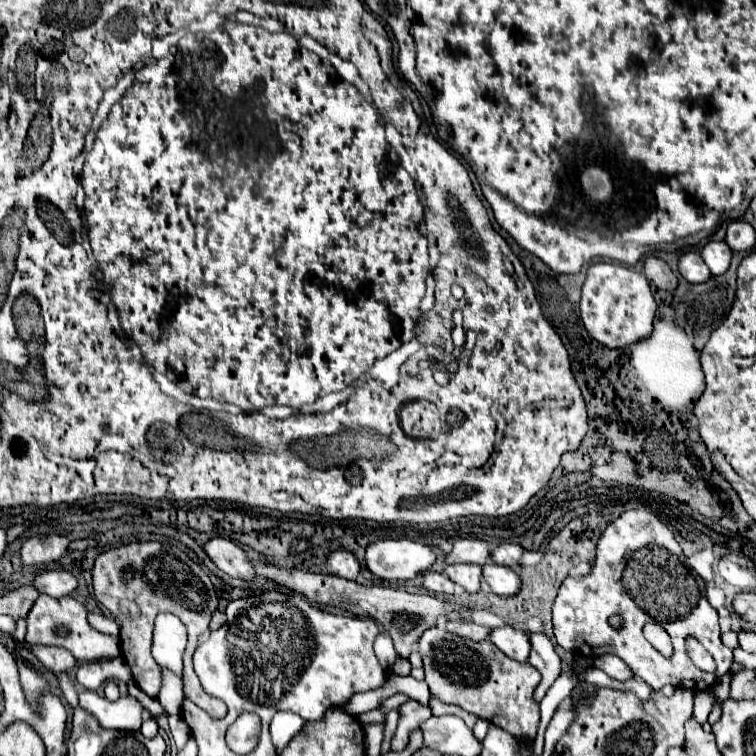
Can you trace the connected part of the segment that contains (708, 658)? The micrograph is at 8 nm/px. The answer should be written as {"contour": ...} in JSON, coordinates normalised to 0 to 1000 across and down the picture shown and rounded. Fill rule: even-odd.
{"contour":[[[921,844],[907,847],[907,862],[910,862],[913,873],[918,876],[918,881],[923,881],[926,886],[931,886],[931,889],[944,889],[947,886],[947,876],[944,876],[942,865]]]}

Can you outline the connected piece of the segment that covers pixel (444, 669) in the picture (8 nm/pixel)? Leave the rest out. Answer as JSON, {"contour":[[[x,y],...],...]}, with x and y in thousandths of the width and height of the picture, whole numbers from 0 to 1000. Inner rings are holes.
{"contour":[[[593,820],[590,831],[566,831],[553,849],[569,918],[585,929],[611,934],[616,942],[651,955],[677,974],[706,976],[714,955],[714,939],[704,926],[704,915],[714,902],[714,889],[698,876],[685,878],[664,865],[651,849],[643,847],[648,841],[648,831],[643,828],[635,828],[624,820]]]}

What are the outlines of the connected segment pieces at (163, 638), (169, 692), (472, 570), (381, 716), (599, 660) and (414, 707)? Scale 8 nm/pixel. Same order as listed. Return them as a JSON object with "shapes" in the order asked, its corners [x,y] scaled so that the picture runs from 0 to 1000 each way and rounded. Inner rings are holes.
{"shapes":[[[[210,812],[204,828],[201,868],[214,881],[241,892],[241,865],[246,857],[246,828],[230,812]]],[[[228,892],[228,897],[233,899],[233,907],[225,905],[222,910],[217,910],[209,921],[209,926],[214,929],[214,934],[220,937],[220,944],[238,944],[241,939],[241,926],[243,926],[243,915],[241,915],[241,905],[238,899]]],[[[598,746],[590,749],[590,762],[603,770],[606,775],[611,775],[616,783],[632,783],[635,780],[635,770],[638,770],[638,751],[627,749],[627,746]]],[[[492,939],[492,942],[484,942],[484,944],[476,944],[474,952],[479,958],[508,958],[511,952],[511,944],[505,939]]],[[[796,865],[796,868],[788,868],[786,876],[783,876],[786,884],[802,889],[807,897],[815,897],[815,899],[831,899],[836,897],[839,892],[823,878],[823,873],[817,873],[817,868],[810,868],[810,865]]],[[[540,926],[532,934],[526,934],[529,950],[526,950],[526,963],[529,966],[540,966],[545,968],[548,963],[553,963],[561,952],[569,950],[569,937],[558,934],[549,926]]]]}

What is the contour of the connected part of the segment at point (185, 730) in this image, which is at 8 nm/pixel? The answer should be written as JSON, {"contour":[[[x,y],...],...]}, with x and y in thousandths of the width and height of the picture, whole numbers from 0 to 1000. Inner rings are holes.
{"contour":[[[222,947],[222,958],[225,958],[228,979],[230,979],[233,989],[238,992],[246,984],[246,979],[251,976],[251,963],[243,958],[243,952],[238,947]]]}

